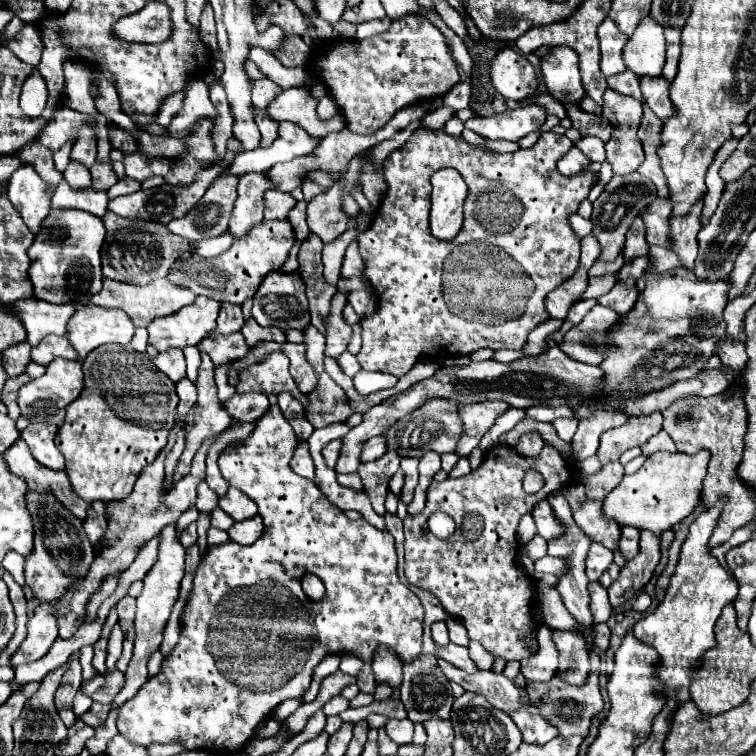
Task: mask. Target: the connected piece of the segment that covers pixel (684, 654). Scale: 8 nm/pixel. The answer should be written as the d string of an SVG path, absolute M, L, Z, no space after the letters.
M722 496L716 504L708 506L706 512L702 512L690 526L690 534L686 542L682 544L680 560L676 566L676 572L670 580L666 598L662 604L652 612L646 614L642 620L636 622L634 634L640 642L650 644L660 654L660 664L656 666L656 672L660 680L666 684L666 698L678 698L680 704L690 700L690 682L692 676L698 672L700 656L710 650L714 640L714 624L722 614L722 608L736 600L738 596L738 580L734 580L732 574L710 552L710 536L718 522L720 510L726 504L726 496Z

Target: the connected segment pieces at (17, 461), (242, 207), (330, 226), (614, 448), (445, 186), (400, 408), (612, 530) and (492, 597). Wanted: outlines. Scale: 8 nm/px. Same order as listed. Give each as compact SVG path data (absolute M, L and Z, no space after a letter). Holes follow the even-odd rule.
M22 438L18 442L8 448L8 452L4 452L4 460L8 464L8 468L26 480L28 488L44 494L50 492L60 504L64 504L64 508L68 508L78 520L84 520L86 510L90 508L88 502L80 500L80 496L76 496L76 492L72 492L72 486L68 482L68 476L64 470L50 470L44 468L28 450L28 446L24 444Z
M244 174L238 184L238 198L230 218L230 232L234 240L240 240L248 234L252 224L262 222L264 212L264 192L274 190L276 184L268 180L268 174Z
M364 154L356 156L350 162L350 170L348 170L344 182L332 184L332 188L326 194L316 196L308 204L308 226L324 244L336 240L346 230L348 216L342 212L340 200L344 194L350 194L350 190L356 182L360 182L360 166L362 166L360 158L362 156Z
M652 412L648 416L636 416L628 418L626 424L620 428L612 428L600 436L600 448L596 452L598 460L602 464L614 462L620 458L620 454L632 446L642 446L650 436L658 434L662 430L662 414Z
M444 168L432 176L430 232L440 240L452 240L462 226L466 182L456 170Z
M552 346L546 354L538 358L520 358L512 364L500 364L494 360L486 360L486 362L472 362L470 366L438 368L432 378L414 384L410 390L388 398L386 402L370 408L364 414L360 426L352 428L342 438L336 472L356 472L356 468L360 466L362 444L370 440L372 436L384 434L396 420L420 408L420 404L426 404L430 398L450 398L462 404L474 404L482 400L502 400L514 408L532 408L532 406L576 408L576 404L586 404L592 400L592 396L596 396L596 384L600 384L600 376L604 374L600 372L598 366L572 360L558 346Z
M586 498L586 502L574 512L574 520L594 542L600 542L606 548L610 548L614 552L614 562L620 568L624 568L624 564L628 560L624 560L624 556L620 556L620 550L618 550L620 524L616 524L616 520L608 520L608 516L604 516L604 512L600 512L600 504L602 504L602 500Z
M498 444L486 452L484 462L468 476L432 482L426 508L418 516L406 516L404 520L404 574L408 582L432 592L450 616L462 620L468 638L480 642L492 656L500 656L506 662L530 658L538 650L538 624L530 614L536 584L518 566L516 528L520 518L532 512L540 500L572 486L574 480L576 470L572 462L550 444L544 444L540 456L520 456L514 448ZM528 468L538 470L546 478L544 488L534 496L522 490L522 478ZM436 510L444 510L456 522L456 532L448 540L440 540L428 530L428 516Z

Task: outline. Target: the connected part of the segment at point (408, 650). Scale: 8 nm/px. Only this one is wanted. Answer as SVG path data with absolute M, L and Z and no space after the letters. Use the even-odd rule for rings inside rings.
M270 406L268 412L266 412L260 420L256 420L254 432L252 432L246 440L242 440L236 450L234 450L234 448L226 448L226 450L220 454L218 466L220 466L222 476L230 482L230 486L240 488L244 494L248 494L248 496L258 504L258 514L260 514L262 520L264 520L264 534L262 534L260 540L256 540L256 542L250 544L250 546L242 546L242 544L236 544L236 542L228 540L224 542L224 544L218 544L218 546L208 546L208 550L204 552L204 556L202 556L202 560L200 560L200 564L198 564L198 568L196 568L196 572L194 572L192 594L190 594L190 598L188 598L188 602L186 602L186 608L184 608L184 614L182 614L182 618L180 618L180 640L178 640L178 644L176 644L174 650L164 658L160 674L156 674L154 678L150 678L150 680L138 690L138 694L136 694L132 700L128 700L128 702L120 708L120 716L118 716L118 722L116 722L116 724L118 724L118 732L120 732L130 744L146 746L146 748L148 748L150 744L178 742L178 744L182 744L186 750L200 750L200 748L204 748L206 752L212 752L212 748L214 748L214 750L218 750L218 752L232 754L232 752L238 752L238 750L244 748L244 742L248 742L248 740L252 738L256 726L260 726L264 720L268 720L268 718L272 716L272 712L276 710L276 704L282 704L284 700L288 700L288 696L292 696L292 698L304 696L304 692L310 688L314 666L316 666L324 656L328 656L328 654L354 654L354 656L362 658L362 660L372 660L372 654L374 654L376 644L386 644L386 646L394 648L394 650L400 654L400 658L402 658L404 662L410 662L412 658L416 658L416 656L420 654L420 650L422 650L422 618L424 618L424 608L420 606L418 596L412 594L412 592L410 592L404 584L400 584L400 580L398 580L398 574L396 574L396 550L394 550L394 538L392 538L392 534L390 534L388 530L378 530L378 528L374 528L372 524L368 524L368 522L362 520L362 518L356 520L356 522L348 520L348 518L340 512L340 508L336 508L336 506L320 492L320 488L316 488L316 484L314 484L312 480L306 480L306 478L294 474L294 472L290 470L290 458L292 458L292 454L294 454L296 442L298 442L298 438L296 438L296 434L294 434L290 422L288 422L288 420L284 418L284 414L280 412L280 408L278 408L278 406ZM306 572L316 574L316 576L323 581L326 593L320 602L312 602L312 600L308 600L308 598L302 598L302 594L298 594L300 604L304 602L304 606L300 606L300 608L306 608L308 622L314 624L314 626L312 626L312 632L314 632L312 642L316 640L316 644L308 644L308 660L304 660L304 668L300 668L300 672L296 672L296 676L292 676L292 680L288 680L288 684L280 684L280 688L264 688L264 692L260 692L260 688L240 688L240 684L232 684L232 680L228 680L228 676L224 676L224 672L220 672L220 664L216 664L216 656L212 656L212 652L208 652L208 632L212 632L212 616L216 618L216 604L220 604L220 600L224 600L224 596L228 596L228 592L232 592L232 590L236 590L236 588L252 588L252 584L254 584L254 586L256 586L256 584L280 584L280 588L296 590L296 588L292 586L292 580L300 582Z

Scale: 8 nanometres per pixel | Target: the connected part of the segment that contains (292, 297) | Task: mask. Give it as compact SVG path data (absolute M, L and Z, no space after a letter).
M272 272L264 278L264 284L260 284L256 296L254 296L254 306L252 306L252 318L260 326L278 326L278 328L296 328L302 330L310 322L308 314L308 300L304 294L304 284L298 278L298 272L294 274L284 274L284 272Z

